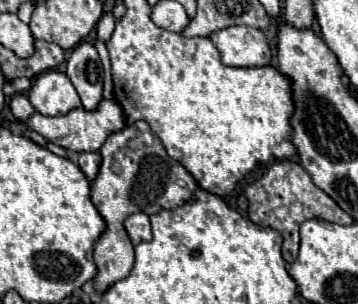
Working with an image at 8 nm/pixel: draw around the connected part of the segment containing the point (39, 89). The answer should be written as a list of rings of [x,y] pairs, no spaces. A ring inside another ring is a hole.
[[[56,70],[40,74],[34,80],[28,98],[36,112],[46,116],[60,116],[82,104],[70,78]]]

